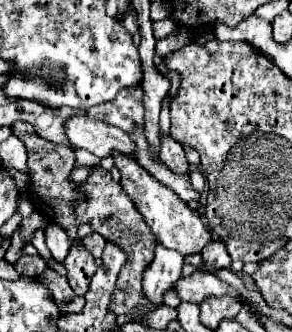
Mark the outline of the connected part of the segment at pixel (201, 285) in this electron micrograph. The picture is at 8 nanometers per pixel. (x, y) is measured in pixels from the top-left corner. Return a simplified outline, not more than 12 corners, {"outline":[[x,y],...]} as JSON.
{"outline":[[212,273],[180,277],[174,291],[182,301],[202,303],[210,295],[238,295]]}

